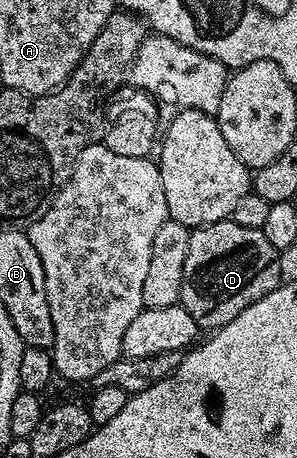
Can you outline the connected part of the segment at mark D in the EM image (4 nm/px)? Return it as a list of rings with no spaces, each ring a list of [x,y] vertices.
[[[230,218],[191,229],[179,305],[194,318],[197,329],[226,327],[246,306],[254,306],[281,283],[280,253],[270,246],[263,230],[238,226]]]

